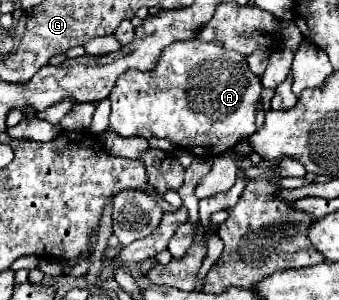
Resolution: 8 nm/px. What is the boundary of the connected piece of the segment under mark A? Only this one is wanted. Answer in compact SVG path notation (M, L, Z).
M191 39L187 43L171 43L159 57L157 65L149 73L127 71L117 79L115 89L109 95L111 101L111 131L121 137L161 137L187 149L195 157L213 159L233 149L241 139L247 139L257 131L255 115L261 101L261 77L249 71L243 55L235 51L223 51L219 43L201 43Z

